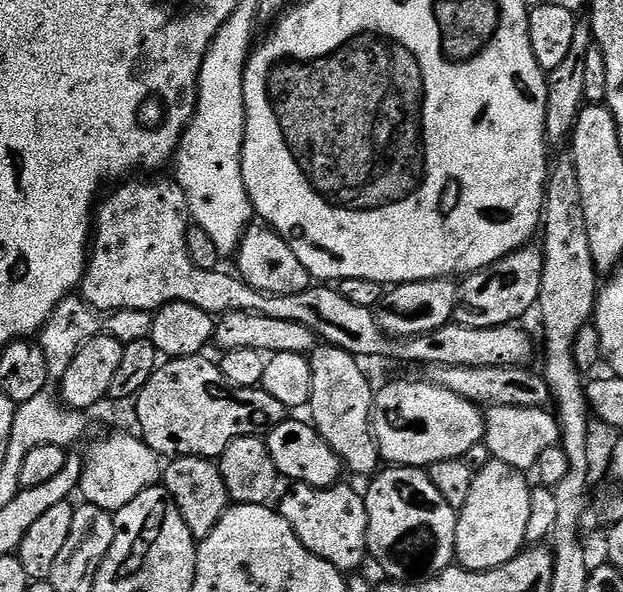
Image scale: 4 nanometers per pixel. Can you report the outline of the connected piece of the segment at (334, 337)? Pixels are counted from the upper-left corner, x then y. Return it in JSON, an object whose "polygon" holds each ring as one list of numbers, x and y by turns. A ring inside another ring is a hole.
{"polygon":[[176,180,128,182,111,191,106,198,104,195,95,210,89,265,85,268,79,294,98,312,156,312,168,302,186,302,214,316,232,310,250,310,263,316,275,316,275,320,295,320,311,328,322,343,343,348,361,360,378,354,381,358,402,358,405,362,422,361,437,366,529,366,532,363,533,346,529,334,517,324,495,328,450,324,430,334,393,337,382,330,373,310,351,304,351,300,332,285,313,284,298,294,264,294,251,288,236,273,224,274,221,268,195,268,185,239,191,222,183,188]]}

